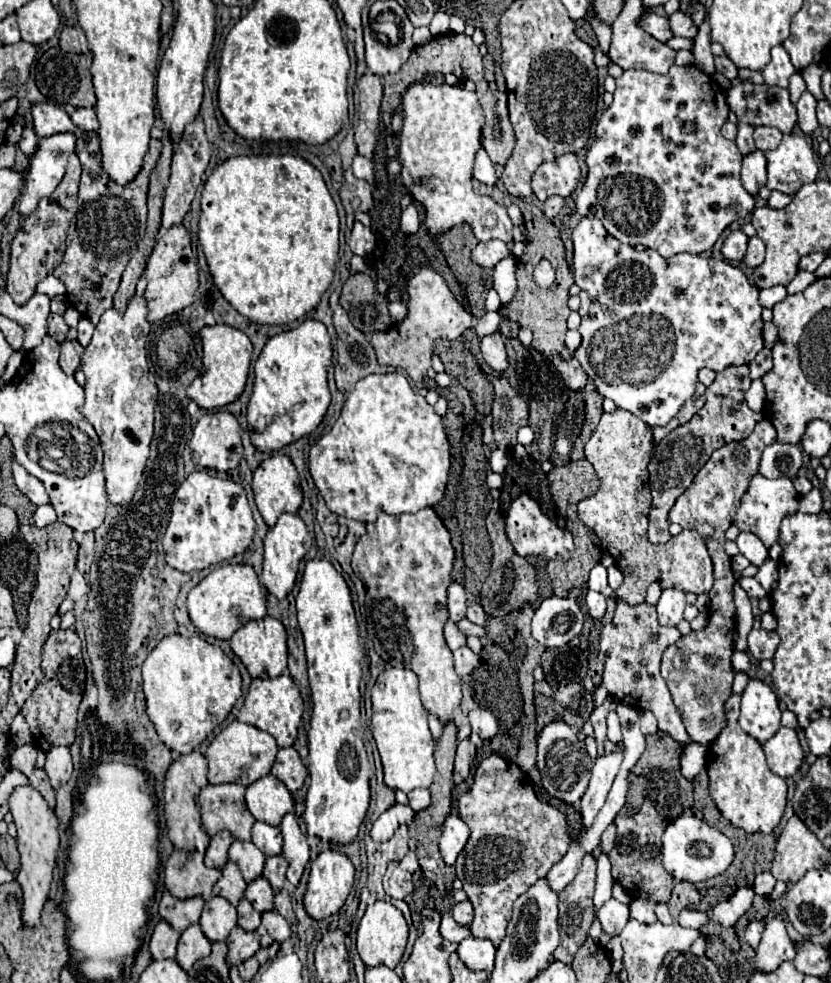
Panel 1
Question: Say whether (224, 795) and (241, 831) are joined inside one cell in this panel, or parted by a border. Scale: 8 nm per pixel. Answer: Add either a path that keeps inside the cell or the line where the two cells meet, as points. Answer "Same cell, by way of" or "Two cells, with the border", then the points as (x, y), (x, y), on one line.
Same cell, by way of (229, 813)

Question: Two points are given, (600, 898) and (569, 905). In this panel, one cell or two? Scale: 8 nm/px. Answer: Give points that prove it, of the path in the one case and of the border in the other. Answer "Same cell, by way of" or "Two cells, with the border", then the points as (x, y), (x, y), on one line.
Two cells, with the border (593, 853), (597, 860), (597, 878), (595, 881), (595, 892), (593, 895), (593, 903), (596, 910)

